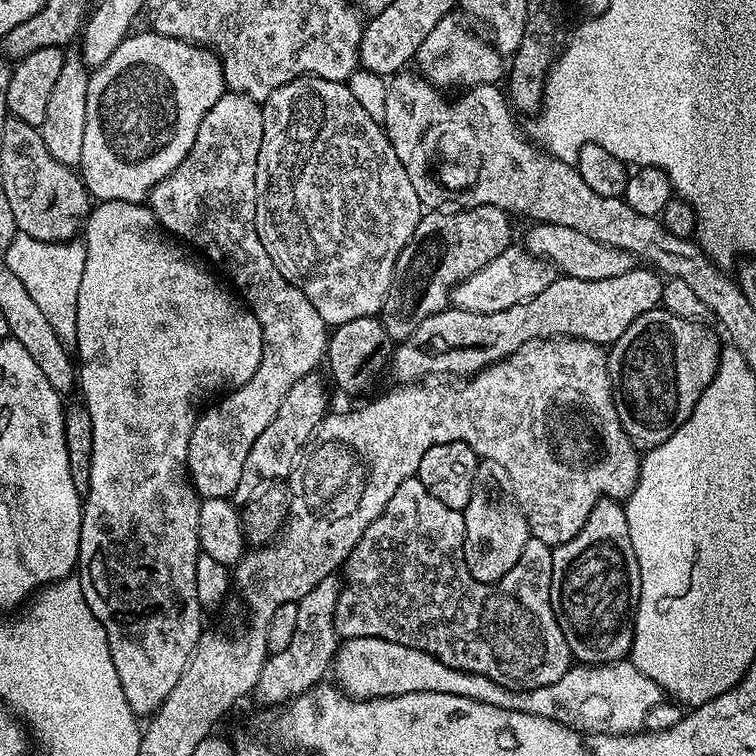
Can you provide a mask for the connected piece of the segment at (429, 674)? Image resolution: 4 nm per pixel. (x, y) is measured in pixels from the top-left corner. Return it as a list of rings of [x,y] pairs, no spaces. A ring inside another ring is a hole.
[[[382,638],[345,639],[336,649],[334,676],[335,672],[335,683],[358,700],[377,700],[415,692],[458,694],[462,698],[474,698],[474,702],[486,702],[486,706],[500,706],[502,710],[518,710],[557,720],[585,734],[639,732],[644,728],[646,714],[650,714],[650,706],[662,700],[662,689],[627,659],[616,660],[613,664],[573,666],[558,678],[558,682],[550,682],[550,686],[519,692],[482,674],[454,670],[454,666],[446,666],[446,662],[417,648],[386,642]]]

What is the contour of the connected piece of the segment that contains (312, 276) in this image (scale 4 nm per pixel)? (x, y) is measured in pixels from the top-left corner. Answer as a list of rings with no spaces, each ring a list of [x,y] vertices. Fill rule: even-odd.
[[[300,76],[274,89],[262,104],[262,146],[256,167],[256,229],[278,270],[318,310],[325,324],[376,316],[396,269],[398,254],[410,242],[422,205],[406,166],[398,162],[381,121],[362,110],[347,83]]]

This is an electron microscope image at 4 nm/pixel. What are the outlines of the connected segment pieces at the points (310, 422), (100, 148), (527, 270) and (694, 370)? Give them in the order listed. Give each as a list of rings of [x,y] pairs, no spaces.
[[[313,374],[294,382],[292,389],[282,398],[282,406],[278,406],[278,414],[258,439],[250,446],[250,454],[246,454],[246,462],[242,465],[242,478],[238,478],[235,495],[248,497],[255,488],[267,484],[269,480],[287,481],[292,469],[300,458],[304,443],[316,432],[316,427],[324,420],[329,411],[328,392],[324,389],[324,380],[320,374]]]
[[[154,30],[147,31],[133,31],[118,46],[118,50],[114,50],[114,54],[110,54],[110,58],[106,58],[106,62],[102,62],[102,66],[95,69],[88,77],[86,128],[82,130],[82,158],[78,165],[78,175],[83,180],[84,187],[88,189],[89,197],[96,202],[121,200],[122,202],[139,204],[147,201],[152,195],[154,185],[160,182],[162,178],[169,176],[182,162],[182,158],[186,158],[190,146],[194,146],[194,138],[198,134],[198,126],[202,124],[202,118],[206,118],[210,106],[214,106],[214,102],[218,102],[218,98],[224,95],[226,91],[224,71],[220,68],[220,57],[215,52],[199,44],[190,44],[187,40],[175,40],[169,36],[158,34]]]
[[[510,246],[494,262],[486,262],[482,270],[470,274],[452,288],[451,307],[478,314],[494,314],[510,306],[518,306],[546,290],[550,282],[556,280],[558,273],[553,264],[540,256],[532,256],[520,246]]]
[[[657,306],[646,310],[646,314],[638,314],[638,318],[634,318],[634,322],[630,322],[630,326],[626,326],[626,330],[620,335],[613,344],[607,349],[608,354],[608,373],[612,379],[612,391],[618,401],[618,411],[623,423],[626,434],[632,439],[632,443],[637,449],[647,450],[654,448],[656,445],[666,442],[666,438],[670,438],[672,433],[677,432],[686,422],[686,418],[690,418],[690,414],[694,410],[694,406],[698,402],[698,398],[702,396],[706,390],[706,386],[710,384],[716,373],[716,368],[720,364],[720,353],[722,351],[721,337],[708,329],[704,324],[695,324],[686,318],[678,318],[678,314],[670,314],[663,306]]]

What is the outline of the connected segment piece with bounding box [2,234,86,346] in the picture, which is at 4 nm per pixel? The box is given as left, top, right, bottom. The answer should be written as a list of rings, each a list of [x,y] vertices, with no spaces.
[[[17,234],[14,242],[3,249],[2,261],[26,288],[26,293],[42,310],[61,343],[75,345],[78,330],[78,286],[82,286],[82,270],[86,270],[86,246],[83,242],[47,244],[38,238]]]

